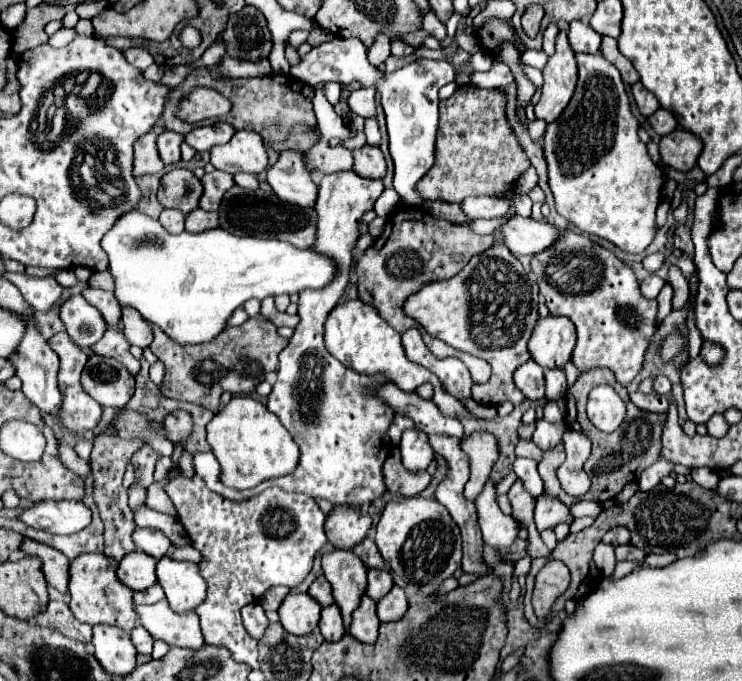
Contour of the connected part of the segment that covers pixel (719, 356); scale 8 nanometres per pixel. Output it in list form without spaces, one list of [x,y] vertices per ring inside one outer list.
[[[711,341],[703,343],[703,347],[701,347],[701,359],[707,365],[715,367],[715,365],[719,365],[719,361],[723,361],[723,357],[725,357],[725,349],[719,343],[711,343]]]

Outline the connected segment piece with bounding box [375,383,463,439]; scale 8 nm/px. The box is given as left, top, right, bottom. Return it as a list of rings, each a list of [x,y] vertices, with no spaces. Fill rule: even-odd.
[[[377,385],[377,397],[381,397],[381,401],[385,401],[395,413],[401,413],[405,417],[409,417],[419,431],[423,433],[445,433],[445,435],[453,435],[457,439],[463,437],[463,425],[457,419],[451,417],[443,417],[437,409],[437,405],[433,401],[425,401],[415,393],[405,393],[401,389],[397,389],[397,385]]]

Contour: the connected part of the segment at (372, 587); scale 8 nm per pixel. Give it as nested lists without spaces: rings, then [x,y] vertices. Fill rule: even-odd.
[[[369,569],[369,583],[367,583],[367,595],[373,599],[373,601],[379,601],[383,595],[387,595],[393,587],[393,579],[391,579],[391,573],[387,569],[381,569],[381,571],[375,571],[375,569]]]

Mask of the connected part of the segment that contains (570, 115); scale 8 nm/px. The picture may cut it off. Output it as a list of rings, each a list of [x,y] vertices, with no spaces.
[[[575,53],[579,83],[563,115],[547,125],[545,157],[549,165],[549,187],[555,195],[557,213],[585,233],[593,233],[615,243],[621,251],[643,253],[655,237],[655,209],[661,203],[663,173],[647,155],[645,143],[637,135],[637,119],[629,109],[623,79],[613,63],[601,53]]]

